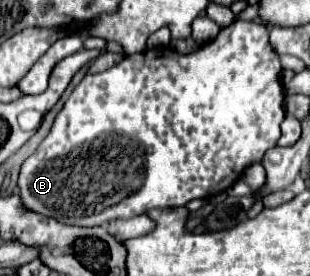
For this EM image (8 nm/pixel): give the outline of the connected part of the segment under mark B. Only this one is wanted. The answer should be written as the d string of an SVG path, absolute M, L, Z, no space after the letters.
M235 19L229 27L223 27L221 33L201 45L197 51L191 53L179 53L173 47L159 47L159 49L147 49L143 53L127 55L119 65L95 73L95 75L85 75L83 81L73 89L69 95L65 107L61 113L55 117L55 123L49 131L49 135L43 139L43 143L37 147L37 151L25 159L19 171L17 179L17 193L23 201L25 209L31 209L33 213L53 217L57 221L63 221L65 225L79 225L79 227L93 227L93 225L105 225L113 219L129 219L141 213L147 213L151 209L167 209L167 207L181 207L191 199L205 199L209 195L217 195L225 189L229 189L241 175L243 171L259 163L265 155L267 149L277 145L277 139L281 137L279 125L285 119L283 113L283 101L285 101L285 91L281 83L281 61L279 53L271 49L269 43L269 31L255 23L255 21L243 21Z

